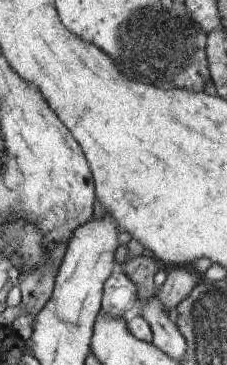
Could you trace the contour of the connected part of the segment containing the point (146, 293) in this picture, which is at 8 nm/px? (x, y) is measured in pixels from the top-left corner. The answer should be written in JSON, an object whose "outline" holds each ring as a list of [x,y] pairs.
{"outline":[[[139,255],[126,259],[119,268],[134,282],[139,293],[139,299],[142,302],[155,296],[154,277],[158,275],[158,271],[163,269],[163,265],[156,257]]]}

